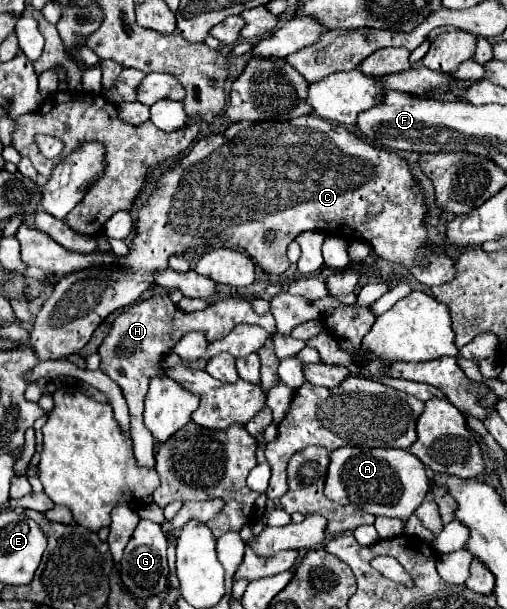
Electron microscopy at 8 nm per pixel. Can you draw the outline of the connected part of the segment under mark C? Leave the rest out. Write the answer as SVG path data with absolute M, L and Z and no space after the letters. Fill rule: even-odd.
M314 114L290 122L236 122L226 132L198 140L194 150L174 164L172 170L162 174L156 194L140 210L140 220L136 224L138 234L130 246L130 254L120 258L122 270L104 272L102 268L88 268L60 278L36 316L30 344L36 350L38 360L58 360L80 352L108 314L134 304L138 296L152 286L152 274L168 268L168 258L172 254L182 254L188 248L200 246L200 240L208 244L230 242L230 246L246 250L264 272L282 274L290 268L290 260L286 258L288 244L302 232L320 230L338 234L350 242L368 242L376 256L400 264L420 284L446 284L456 276L456 262L428 238L424 226L428 204L422 188L414 182L416 178L402 156L374 148L344 126L334 126ZM268 232L274 234L274 240L270 242L266 242Z

